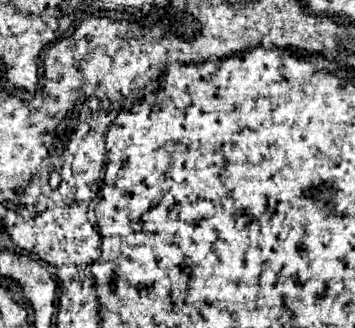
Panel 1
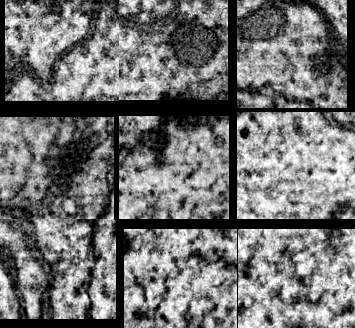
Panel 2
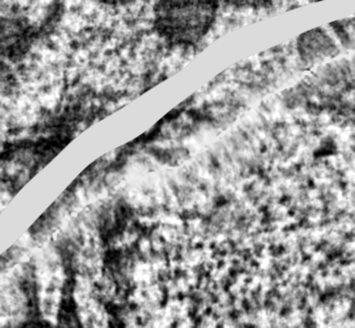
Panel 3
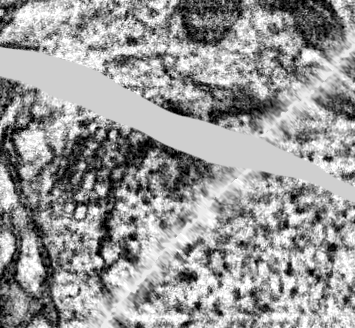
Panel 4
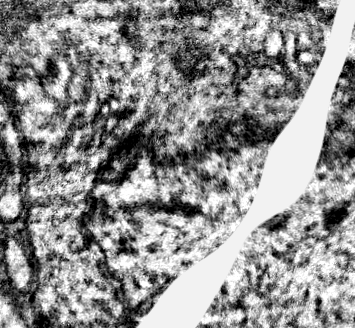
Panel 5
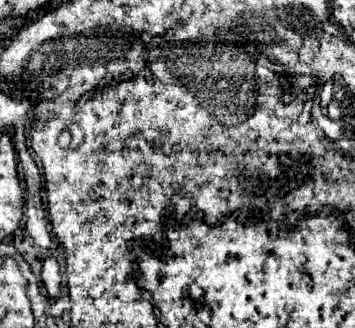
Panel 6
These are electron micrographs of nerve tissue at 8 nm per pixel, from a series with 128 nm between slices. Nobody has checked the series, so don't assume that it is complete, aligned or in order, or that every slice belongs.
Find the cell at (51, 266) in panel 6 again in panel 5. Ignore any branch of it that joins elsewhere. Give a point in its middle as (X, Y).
(16, 260)

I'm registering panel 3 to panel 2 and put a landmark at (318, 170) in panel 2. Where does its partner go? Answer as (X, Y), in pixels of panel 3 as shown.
(321, 145)

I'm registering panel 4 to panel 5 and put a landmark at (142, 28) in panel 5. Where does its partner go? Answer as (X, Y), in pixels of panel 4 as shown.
(158, 44)

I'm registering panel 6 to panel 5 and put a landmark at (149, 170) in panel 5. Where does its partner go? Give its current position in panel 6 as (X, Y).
(175, 204)

